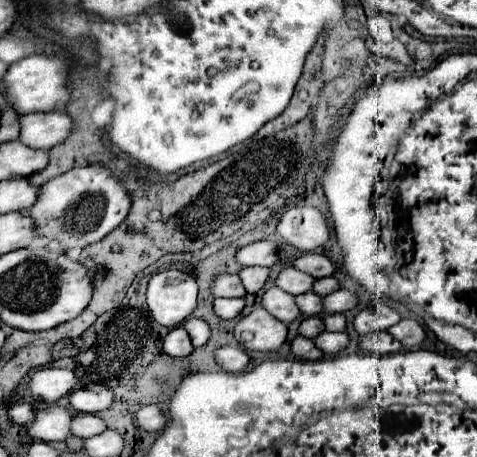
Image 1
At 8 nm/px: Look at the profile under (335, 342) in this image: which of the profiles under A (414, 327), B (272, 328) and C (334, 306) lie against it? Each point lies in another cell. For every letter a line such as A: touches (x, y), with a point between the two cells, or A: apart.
A: apart
B: apart
C: apart

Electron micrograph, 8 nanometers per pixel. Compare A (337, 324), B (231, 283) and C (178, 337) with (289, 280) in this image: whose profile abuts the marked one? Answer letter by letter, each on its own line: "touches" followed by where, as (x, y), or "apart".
A: apart
B: apart
C: apart

